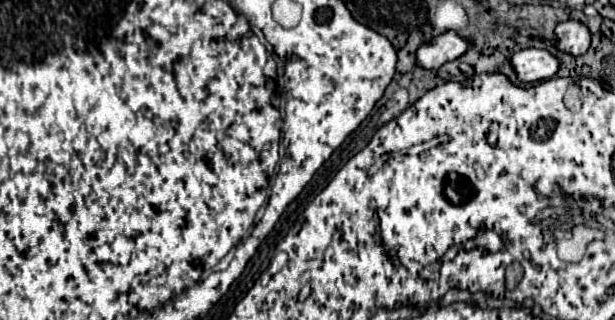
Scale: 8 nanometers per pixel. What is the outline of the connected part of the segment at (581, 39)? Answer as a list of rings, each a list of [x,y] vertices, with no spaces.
[[[580,21],[558,23],[554,35],[556,35],[556,47],[574,57],[584,55],[590,47],[590,31]]]

